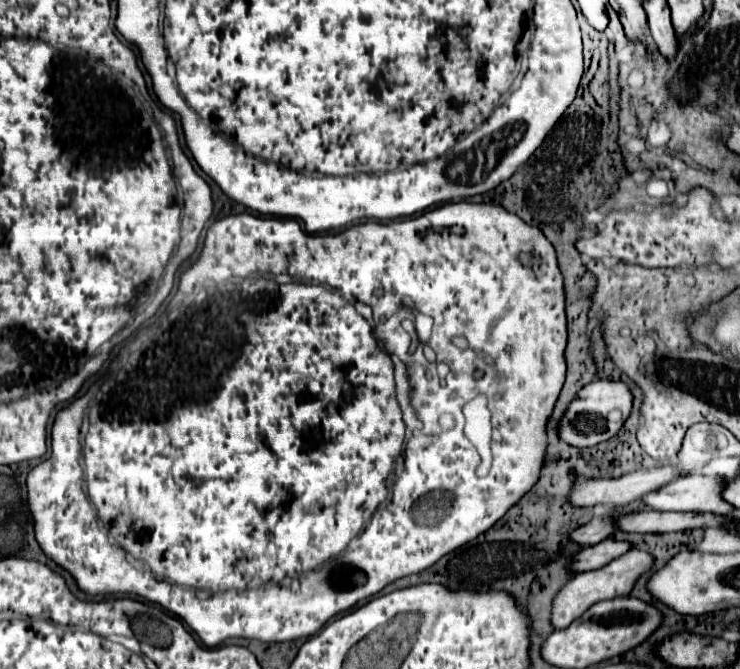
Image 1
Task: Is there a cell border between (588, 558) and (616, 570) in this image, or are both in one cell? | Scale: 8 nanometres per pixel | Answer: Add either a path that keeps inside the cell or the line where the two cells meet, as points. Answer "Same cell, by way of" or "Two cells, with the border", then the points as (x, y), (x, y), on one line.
Two cells, with the border (576, 572), (584, 573), (593, 569), (600, 569), (613, 561), (613, 559), (628, 553), (632, 548)

